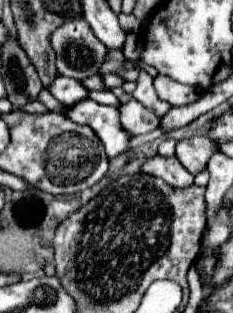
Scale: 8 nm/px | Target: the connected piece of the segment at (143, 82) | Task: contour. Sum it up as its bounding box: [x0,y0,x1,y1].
[133,70,171,116]

